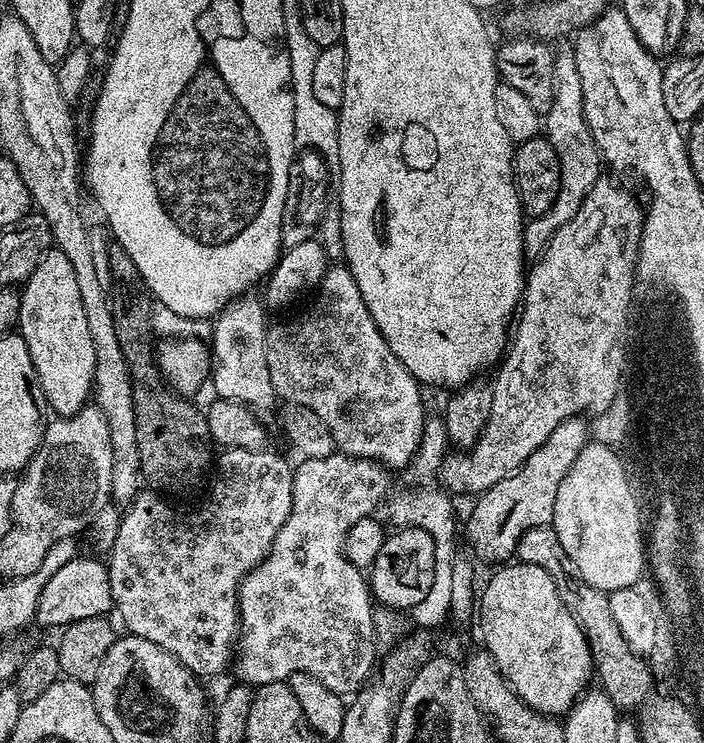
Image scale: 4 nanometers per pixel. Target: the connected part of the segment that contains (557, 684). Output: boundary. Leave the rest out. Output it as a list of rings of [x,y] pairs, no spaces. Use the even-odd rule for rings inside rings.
[[[519,562],[497,568],[500,569],[489,578],[485,588],[483,585],[478,596],[478,624],[480,620],[483,647],[494,658],[506,682],[516,691],[518,698],[526,702],[526,706],[544,716],[563,717],[589,687],[588,679],[594,676],[592,652],[586,638],[578,622],[574,622],[570,610],[566,610],[562,598],[558,598],[558,590],[546,570]]]

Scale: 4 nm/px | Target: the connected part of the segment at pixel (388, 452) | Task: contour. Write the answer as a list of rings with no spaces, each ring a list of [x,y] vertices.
[[[340,262],[333,263],[328,267],[320,287],[315,289],[315,296],[316,301],[301,316],[296,316],[293,320],[286,321],[285,324],[273,323],[269,327],[266,337],[266,366],[270,366],[270,382],[274,382],[277,397],[289,404],[310,406],[310,410],[314,410],[314,414],[318,414],[318,418],[322,418],[322,422],[326,422],[337,449],[343,455],[356,456],[360,460],[374,460],[392,470],[395,470],[395,468],[407,469],[412,461],[416,459],[416,451],[420,446],[426,419],[424,400],[420,397],[421,385],[416,383],[416,380],[410,374],[410,370],[406,370],[406,366],[402,366],[402,362],[398,362],[394,350],[390,350],[390,346],[386,346],[386,338],[382,338],[378,326],[374,326],[374,318],[370,318],[370,310],[366,310],[366,302],[362,302],[362,290],[358,290],[358,282],[354,282],[348,267]]]

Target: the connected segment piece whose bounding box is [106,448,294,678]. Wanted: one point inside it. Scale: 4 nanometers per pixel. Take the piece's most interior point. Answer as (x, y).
(175, 576)

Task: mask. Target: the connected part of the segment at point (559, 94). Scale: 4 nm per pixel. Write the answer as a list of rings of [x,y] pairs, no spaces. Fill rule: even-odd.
[[[571,47],[555,53],[554,66],[554,102],[548,112],[542,116],[542,132],[548,137],[550,146],[554,146],[554,154],[558,154],[558,166],[562,170],[562,178],[558,186],[558,198],[554,198],[554,206],[546,210],[546,214],[533,216],[524,226],[524,254],[525,257],[540,256],[554,238],[554,234],[574,214],[578,214],[578,206],[590,194],[590,190],[602,178],[602,157],[594,138],[590,134],[590,126],[586,126],[586,114],[582,106],[582,78],[578,78],[576,54]]]

